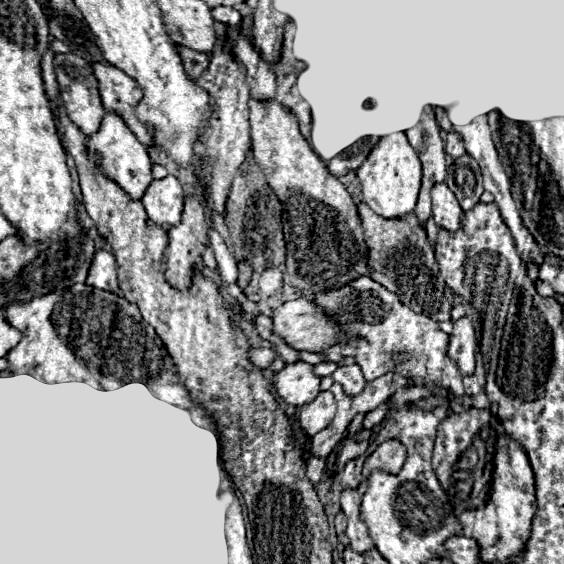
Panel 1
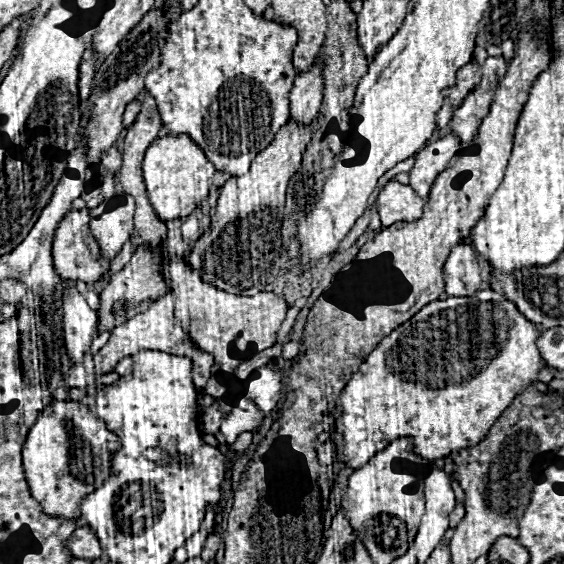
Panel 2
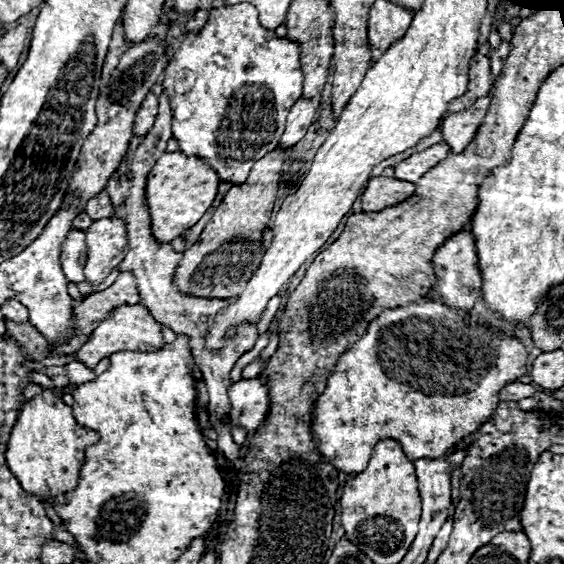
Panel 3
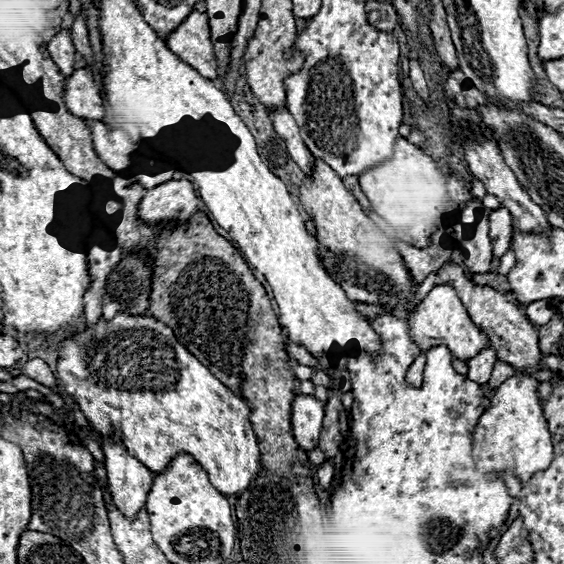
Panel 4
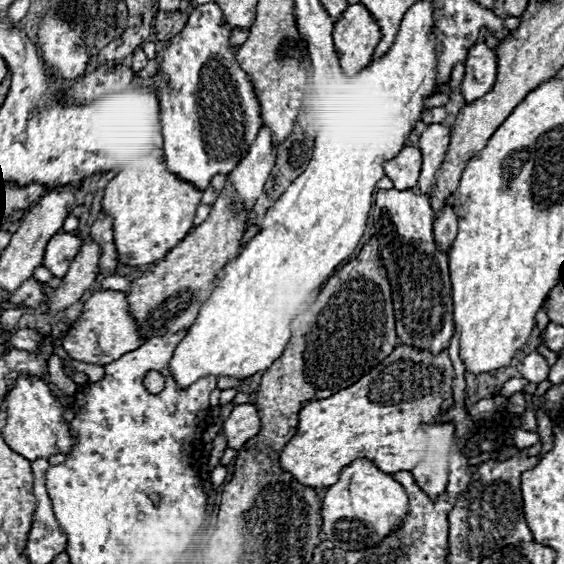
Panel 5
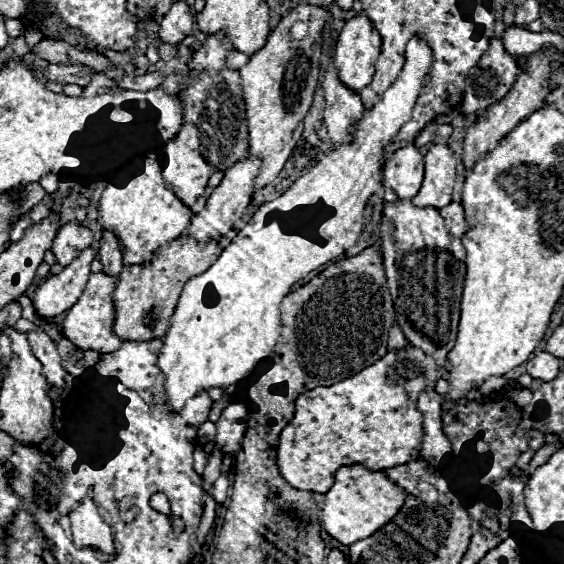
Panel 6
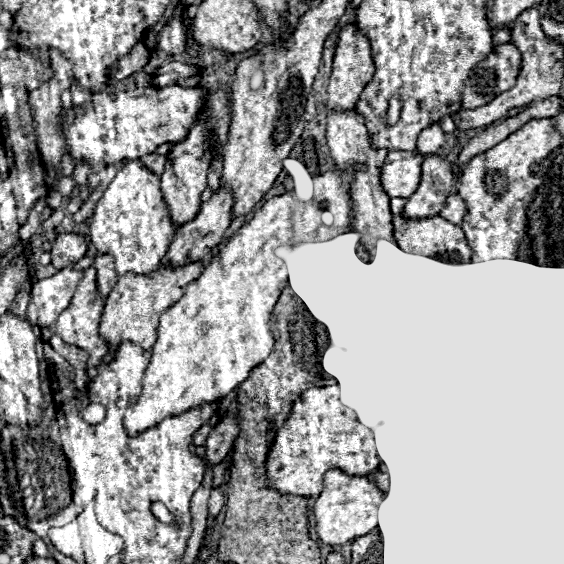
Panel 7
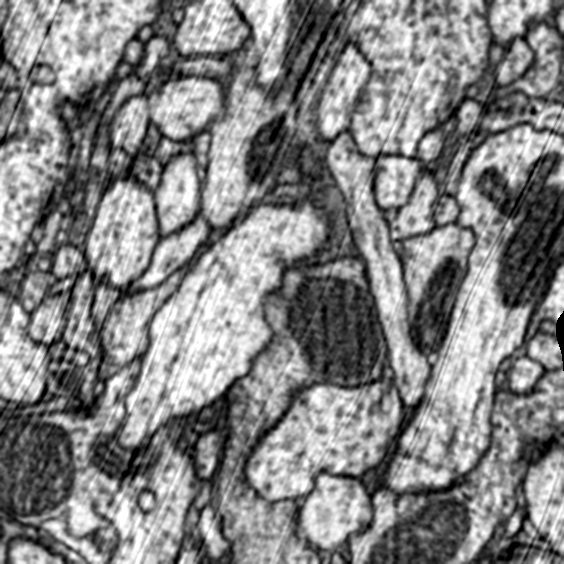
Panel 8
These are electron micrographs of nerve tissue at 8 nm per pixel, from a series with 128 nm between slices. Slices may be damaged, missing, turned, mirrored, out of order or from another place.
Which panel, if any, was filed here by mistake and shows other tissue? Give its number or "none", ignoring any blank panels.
none

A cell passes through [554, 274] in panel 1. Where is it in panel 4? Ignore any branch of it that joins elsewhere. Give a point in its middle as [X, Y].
[539, 312]

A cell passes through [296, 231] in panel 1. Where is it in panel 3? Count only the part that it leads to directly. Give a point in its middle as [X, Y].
[227, 257]

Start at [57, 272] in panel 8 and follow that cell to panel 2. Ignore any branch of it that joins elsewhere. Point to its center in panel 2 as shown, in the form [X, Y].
[76, 255]

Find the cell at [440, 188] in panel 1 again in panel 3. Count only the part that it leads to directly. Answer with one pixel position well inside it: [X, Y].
[107, 236]

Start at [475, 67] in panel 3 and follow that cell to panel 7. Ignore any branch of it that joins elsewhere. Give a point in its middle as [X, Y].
[499, 74]

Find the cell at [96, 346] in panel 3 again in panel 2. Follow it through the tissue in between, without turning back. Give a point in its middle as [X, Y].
[158, 330]

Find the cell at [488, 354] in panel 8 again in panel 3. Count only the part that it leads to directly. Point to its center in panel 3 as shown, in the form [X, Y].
[540, 218]

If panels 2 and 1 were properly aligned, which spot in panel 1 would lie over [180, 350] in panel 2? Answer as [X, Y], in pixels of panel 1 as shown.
[390, 342]

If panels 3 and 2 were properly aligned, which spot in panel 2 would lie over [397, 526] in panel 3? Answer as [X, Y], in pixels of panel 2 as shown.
[393, 526]

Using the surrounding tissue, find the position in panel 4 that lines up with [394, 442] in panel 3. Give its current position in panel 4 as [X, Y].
[169, 450]

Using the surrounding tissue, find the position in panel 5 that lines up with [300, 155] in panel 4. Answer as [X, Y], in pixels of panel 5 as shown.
[267, 159]

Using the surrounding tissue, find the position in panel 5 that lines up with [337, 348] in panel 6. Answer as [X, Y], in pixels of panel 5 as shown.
[339, 363]

